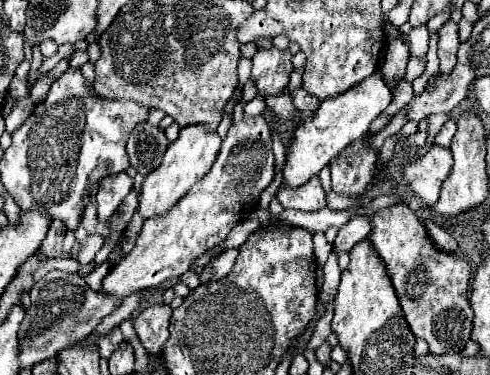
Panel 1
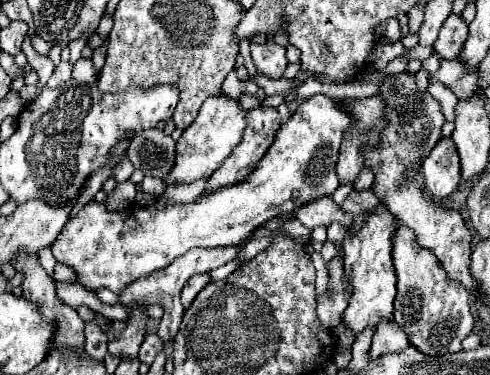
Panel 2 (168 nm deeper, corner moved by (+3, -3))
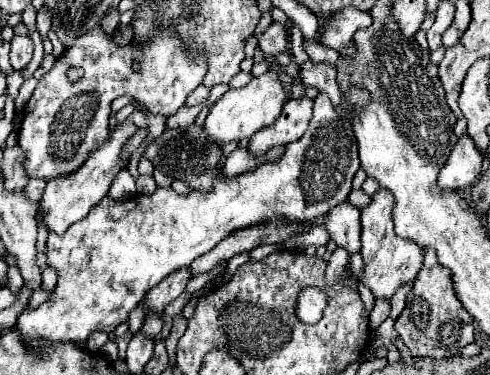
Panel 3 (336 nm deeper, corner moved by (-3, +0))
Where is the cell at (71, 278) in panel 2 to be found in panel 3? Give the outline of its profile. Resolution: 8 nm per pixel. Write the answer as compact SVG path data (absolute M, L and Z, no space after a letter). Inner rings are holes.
M46 266L44 272L42 272L42 288L44 288L44 290L54 290L54 288L56 288L56 282L58 282L58 272L56 272L56 268Z

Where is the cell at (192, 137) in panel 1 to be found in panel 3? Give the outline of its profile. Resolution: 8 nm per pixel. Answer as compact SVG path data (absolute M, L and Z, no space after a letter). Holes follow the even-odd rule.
M270 70L270 72L254 78L244 88L238 88L238 90L230 88L218 102L214 102L202 124L202 130L210 138L210 142L214 142L218 146L226 146L228 142L244 142L258 130L274 124L276 118L280 116L280 110L286 100L288 100L288 94L286 94L282 82L278 80L276 72Z

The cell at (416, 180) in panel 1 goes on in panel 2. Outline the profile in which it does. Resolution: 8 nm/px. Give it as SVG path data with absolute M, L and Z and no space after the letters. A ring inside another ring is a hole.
M442 139L440 145L424 161L426 191L434 199L450 195L460 183L460 157L452 139Z

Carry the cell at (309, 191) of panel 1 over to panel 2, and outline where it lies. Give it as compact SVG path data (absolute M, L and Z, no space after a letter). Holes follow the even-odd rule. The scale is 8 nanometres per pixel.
M330 197L312 201L312 205L304 205L304 209L298 209L294 217L310 231L316 227L330 227L332 223L340 223L344 227L352 225L352 215L344 213L340 205L336 205Z

